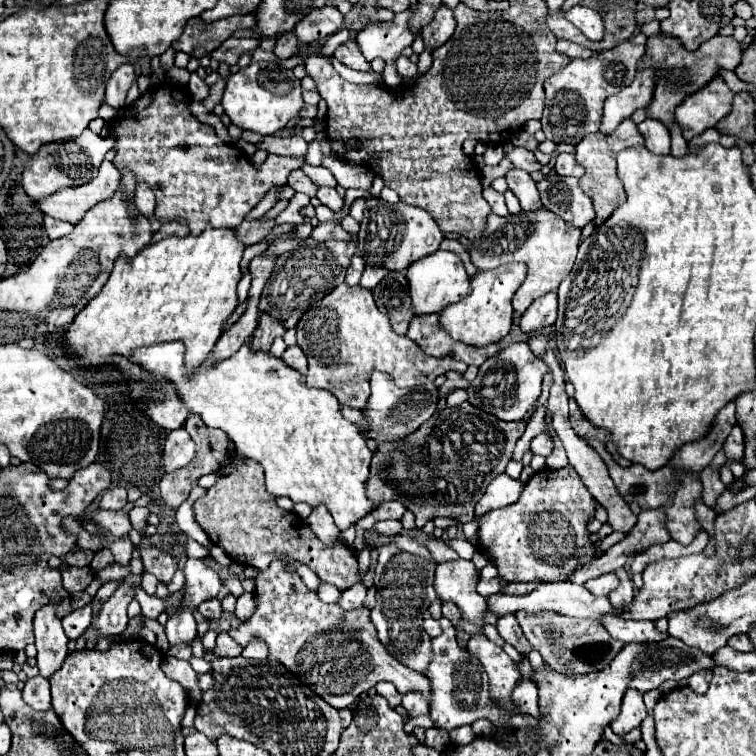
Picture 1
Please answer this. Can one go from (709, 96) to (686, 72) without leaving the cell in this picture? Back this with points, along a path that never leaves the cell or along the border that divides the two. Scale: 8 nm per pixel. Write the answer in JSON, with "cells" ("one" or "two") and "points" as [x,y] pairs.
{"cells":"two","points":[[676,122],[674,113],[678,105],[681,105],[682,101],[686,100],[686,97],[696,93],[698,89],[705,88],[716,75],[719,75]]}

